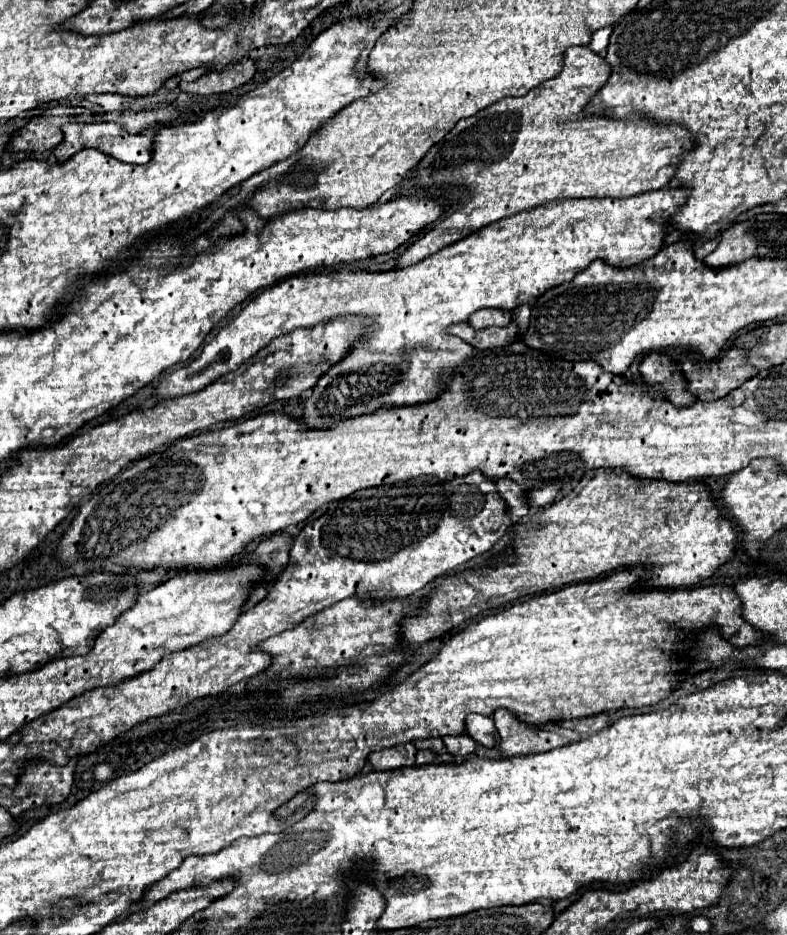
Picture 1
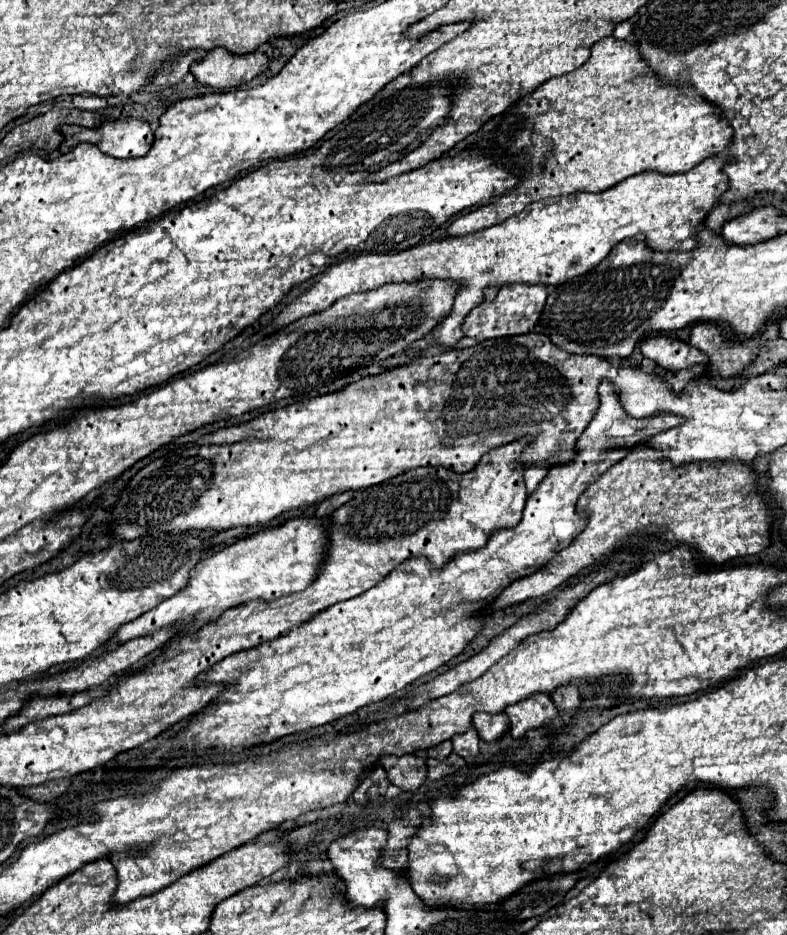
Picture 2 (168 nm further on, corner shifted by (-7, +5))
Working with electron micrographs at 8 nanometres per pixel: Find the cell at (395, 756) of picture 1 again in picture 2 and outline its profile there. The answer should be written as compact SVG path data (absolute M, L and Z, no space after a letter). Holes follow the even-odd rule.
M414 754L406 756L382 756L380 766L386 770L390 784L400 790L418 790L426 780L426 760Z

